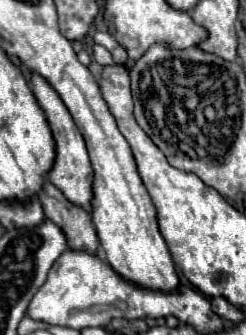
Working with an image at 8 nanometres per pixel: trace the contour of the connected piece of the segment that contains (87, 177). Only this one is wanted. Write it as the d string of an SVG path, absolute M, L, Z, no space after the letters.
M31 74L31 88L33 88L33 94L39 102L39 106L45 110L45 116L47 116L47 122L51 126L51 132L53 132L53 140L55 140L55 162L53 162L53 168L47 172L47 180L51 184L55 184L65 196L69 202L85 208L87 212L91 212L91 182L93 182L93 170L91 170L91 164L89 164L89 156L87 156L87 148L85 148L85 140L81 136L81 132L77 130L75 122L73 122L73 116L69 114L67 106L63 104L61 96L51 88L49 82L45 82L43 76L39 74Z

